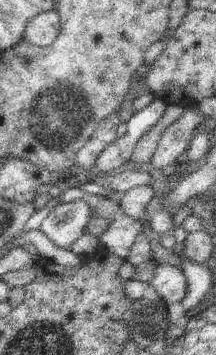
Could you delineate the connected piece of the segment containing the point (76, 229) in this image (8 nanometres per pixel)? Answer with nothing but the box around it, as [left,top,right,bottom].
[39,200,92,250]

